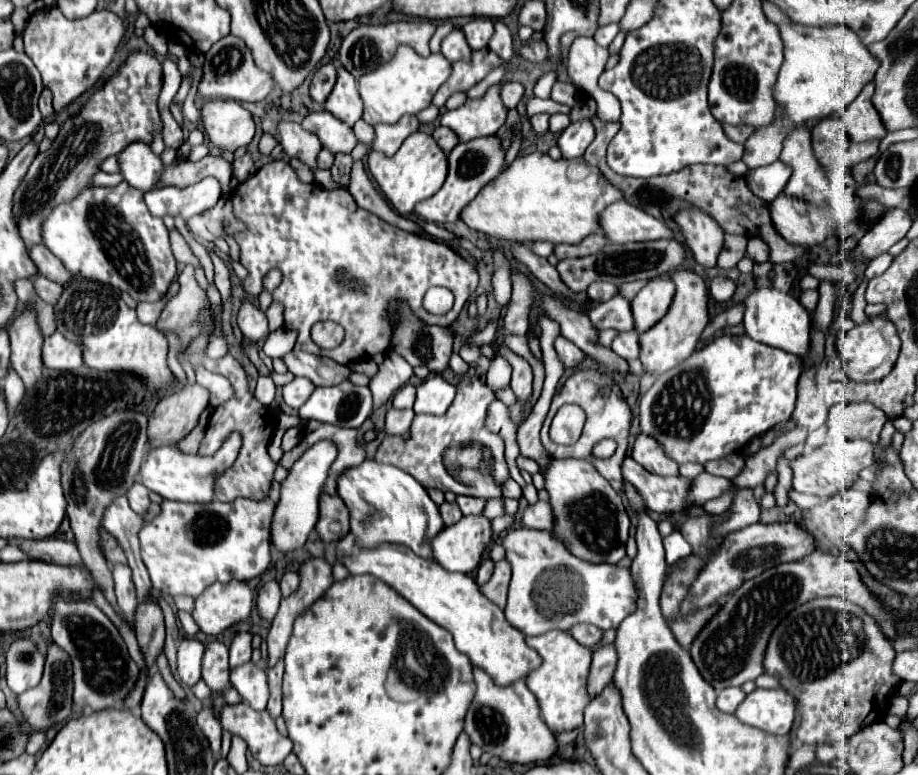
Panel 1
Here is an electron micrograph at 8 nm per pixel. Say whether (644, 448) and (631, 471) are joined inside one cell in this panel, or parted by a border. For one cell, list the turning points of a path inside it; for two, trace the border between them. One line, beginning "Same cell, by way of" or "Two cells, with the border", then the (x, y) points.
Two cells, with the border (630, 457), (645, 470), (648, 470), (648, 473), (653, 473), (660, 477), (671, 477), (679, 474)

